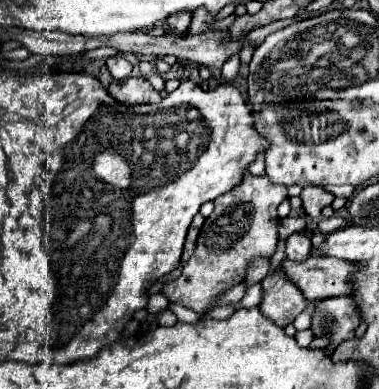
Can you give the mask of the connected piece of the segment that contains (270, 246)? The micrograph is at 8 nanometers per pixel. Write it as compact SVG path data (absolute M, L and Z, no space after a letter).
M245 173L237 189L227 191L225 195L215 199L215 209L203 223L193 257L185 263L181 277L163 287L165 297L197 313L211 311L213 299L223 289L237 285L245 279L253 259L273 257L277 247L277 227L279 227L277 207L285 199L287 199L287 187L273 185L267 177L255 177L251 173Z

